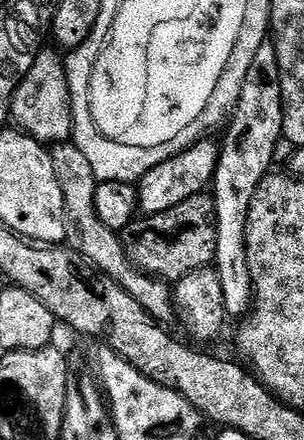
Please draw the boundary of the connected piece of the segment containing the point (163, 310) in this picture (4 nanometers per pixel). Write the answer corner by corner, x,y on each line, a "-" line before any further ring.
75,144
53,145
51,155
54,173
61,184
62,197
65,200
65,217
67,218
67,241
75,253
83,256
87,262
102,274
108,275
120,284
120,287
146,312
157,320
165,320
174,314
174,294
169,283
158,277
149,276
143,269
137,268
130,261
125,243
117,231
106,228
102,220
98,220
96,211
96,188
98,179
94,177
94,168
90,168
90,160
82,156
80,149

